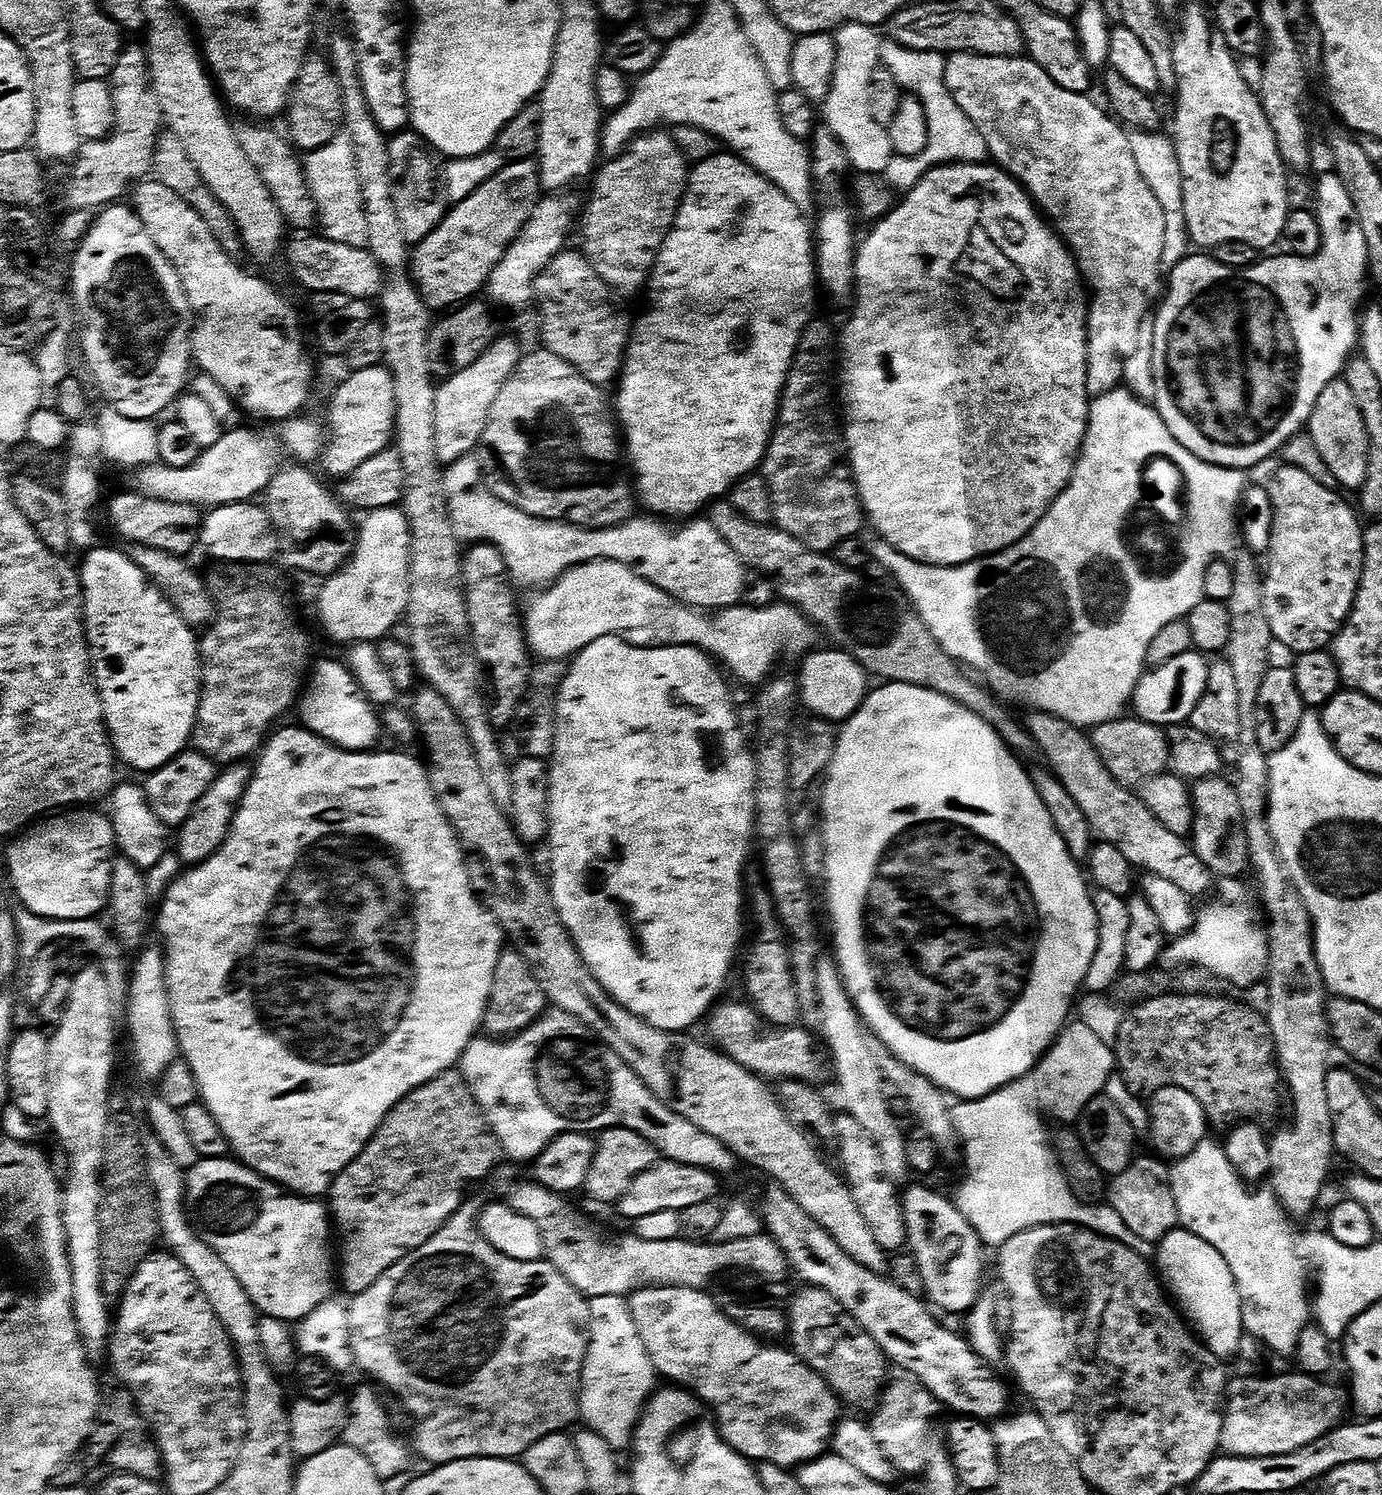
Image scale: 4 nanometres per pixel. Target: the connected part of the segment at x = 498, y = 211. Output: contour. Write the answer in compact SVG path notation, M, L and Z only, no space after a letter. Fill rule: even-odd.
M531 159L505 163L504 168L498 170L494 178L482 182L482 186L478 186L478 190L474 190L470 198L452 204L440 225L426 234L426 238L422 238L410 252L410 275L429 309L452 310L471 301L475 292L483 293L494 266L502 262L506 250L516 241L522 226L530 222L530 214L534 214L534 206L538 206L541 199L540 166L535 159Z

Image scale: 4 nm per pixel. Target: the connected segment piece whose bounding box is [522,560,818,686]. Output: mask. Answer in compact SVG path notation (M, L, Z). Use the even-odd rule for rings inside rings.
M591 560L578 565L577 568L571 568L555 584L537 591L533 596L536 597L529 602L528 609L525 607L522 612L524 634L531 655L536 658L541 656L544 660L567 661L586 646L590 646L590 642L598 642L598 638L628 634L624 632L640 632L643 628L652 628L655 624L661 624L661 634L669 636L672 639L669 641L673 645L688 644L701 653L708 652L704 654L719 661L742 683L756 686L773 673L772 668L780 652L802 656L817 645L815 644L816 636L818 637L817 629L803 612L787 602L777 602L764 608L747 606L721 608L713 614L711 611L690 608L680 603L670 594L663 592L657 584L651 584L646 578L642 578L631 566L613 560Z

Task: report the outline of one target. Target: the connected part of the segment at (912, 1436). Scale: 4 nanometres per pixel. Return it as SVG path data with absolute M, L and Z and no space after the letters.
M903 1378L885 1383L878 1403L875 1405L876 1417L870 1420L870 1427L882 1454L890 1458L897 1473L919 1477L928 1461L928 1450L932 1436L932 1419L936 1416L938 1405L934 1394L925 1384L915 1378Z

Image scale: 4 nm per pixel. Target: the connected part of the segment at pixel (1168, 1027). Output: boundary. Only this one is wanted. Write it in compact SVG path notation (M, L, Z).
M1153 995L1148 998L1153 1000L1145 999L1140 1002L1145 1004L1138 1005L1132 1013L1129 1011L1125 1015L1116 1035L1114 1055L1118 1074L1126 1082L1130 1094L1144 1098L1160 1088L1178 1086L1198 1098L1213 1129L1227 1129L1241 1122L1264 1122L1267 1116L1274 1115L1280 1108L1282 1077L1267 1019L1261 1013L1259 1016L1254 1009L1224 996L1179 995Z

